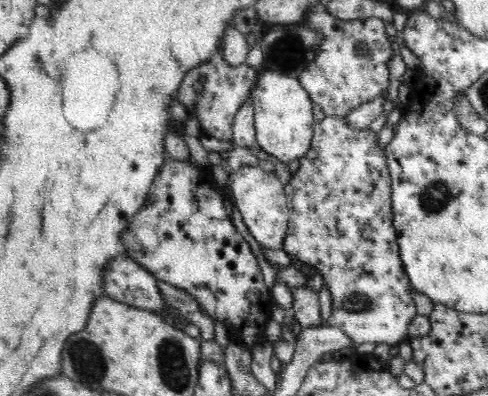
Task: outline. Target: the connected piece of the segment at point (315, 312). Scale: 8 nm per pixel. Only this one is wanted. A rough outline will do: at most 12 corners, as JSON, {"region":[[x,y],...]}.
{"region":[[294,287],[295,316],[302,328],[322,325],[318,293]]}

